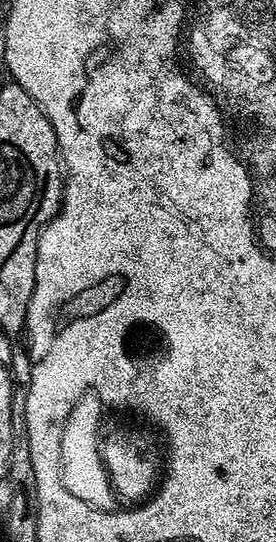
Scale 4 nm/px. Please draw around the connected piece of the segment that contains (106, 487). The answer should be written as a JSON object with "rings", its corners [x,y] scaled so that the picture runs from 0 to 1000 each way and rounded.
{"rings":[[[348,723],[304,727],[275,755],[254,762],[217,814],[221,878],[243,906],[304,930],[370,943],[406,943],[420,937],[424,917],[370,845],[359,788],[373,762],[380,749]]]}

